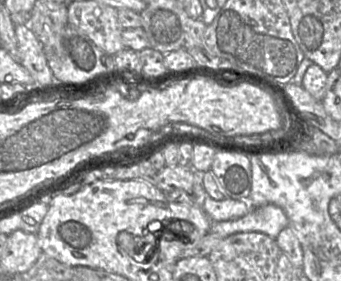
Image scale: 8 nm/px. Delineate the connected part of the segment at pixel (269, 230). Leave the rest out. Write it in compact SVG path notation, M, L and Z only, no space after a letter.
M266 204L254 207L241 218L212 222L209 233L227 237L241 232L262 232L276 238L288 226L285 211L275 204Z

